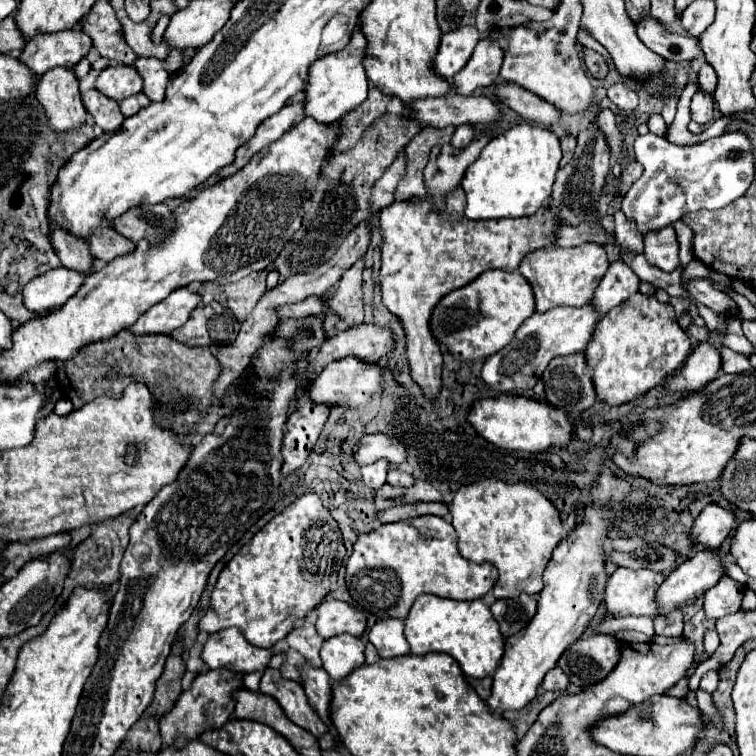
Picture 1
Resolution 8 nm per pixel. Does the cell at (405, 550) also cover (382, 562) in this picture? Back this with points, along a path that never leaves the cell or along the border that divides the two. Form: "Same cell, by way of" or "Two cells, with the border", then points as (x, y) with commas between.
Same cell, by way of (396, 561)

